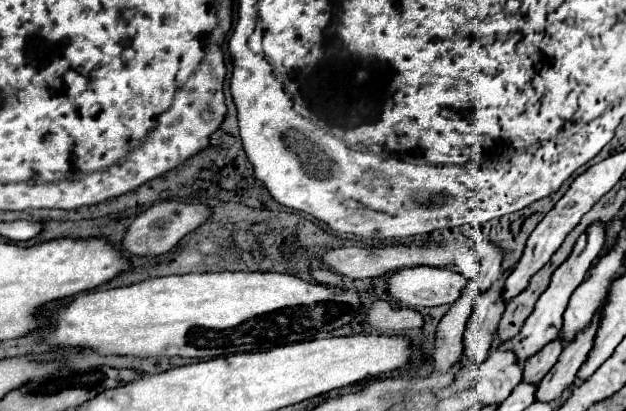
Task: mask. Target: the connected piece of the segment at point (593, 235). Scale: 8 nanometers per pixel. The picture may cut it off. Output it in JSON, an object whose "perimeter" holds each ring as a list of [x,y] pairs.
{"perimeter":[[[593,222],[575,242],[573,246],[573,252],[569,254],[569,258],[553,272],[551,276],[551,284],[547,286],[547,290],[539,296],[531,316],[527,316],[527,320],[523,322],[521,330],[517,336],[501,342],[497,346],[497,350],[509,350],[515,354],[517,362],[523,364],[527,358],[535,356],[543,346],[547,346],[551,340],[559,338],[559,328],[563,324],[563,308],[567,308],[567,296],[571,296],[571,292],[585,280],[587,276],[587,268],[591,268],[591,264],[595,262],[595,258],[599,256],[599,252],[603,250],[603,244],[605,244],[605,238],[607,238],[607,224],[605,222]]]}

